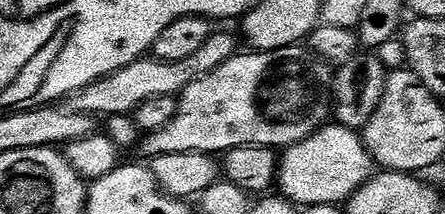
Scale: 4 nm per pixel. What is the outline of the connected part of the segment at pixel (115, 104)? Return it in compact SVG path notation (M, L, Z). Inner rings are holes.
M216 30L209 37L209 41L205 41L205 45L201 45L201 50L191 54L187 60L161 61L154 57L138 59L121 69L117 69L112 75L106 75L89 85L85 85L85 89L74 91L73 94L67 96L65 107L66 110L73 113L92 117L131 115L138 107L154 99L182 95L183 90L193 81L213 73L213 69L225 65L225 61L229 61L236 53L237 47L235 47L234 37L227 31Z

